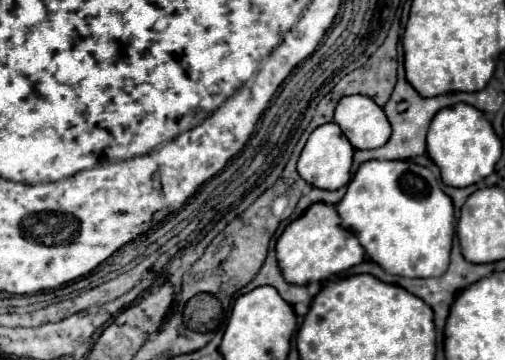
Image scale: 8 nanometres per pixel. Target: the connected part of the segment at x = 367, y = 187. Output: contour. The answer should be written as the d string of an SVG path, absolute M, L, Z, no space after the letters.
M376 159L362 163L336 209L342 227L358 237L368 257L384 271L402 277L440 277L446 273L454 235L454 207L430 169L410 161Z

